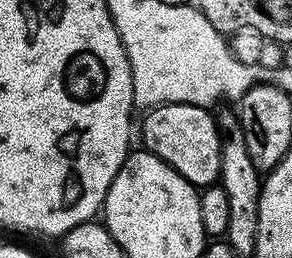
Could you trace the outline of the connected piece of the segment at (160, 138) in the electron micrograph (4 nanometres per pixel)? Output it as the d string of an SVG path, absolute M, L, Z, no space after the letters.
M159 104L149 109L142 120L142 144L145 151L168 162L183 178L201 190L220 181L220 146L218 121L209 108L191 104Z

